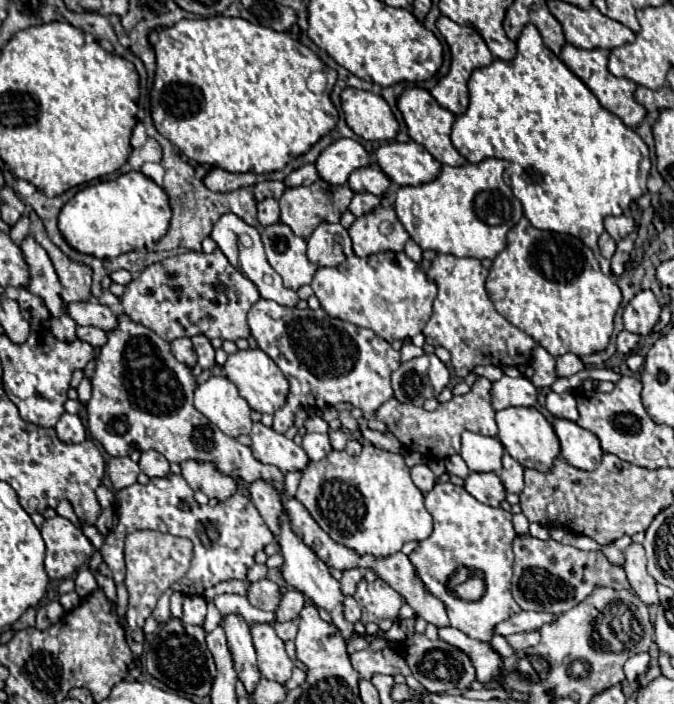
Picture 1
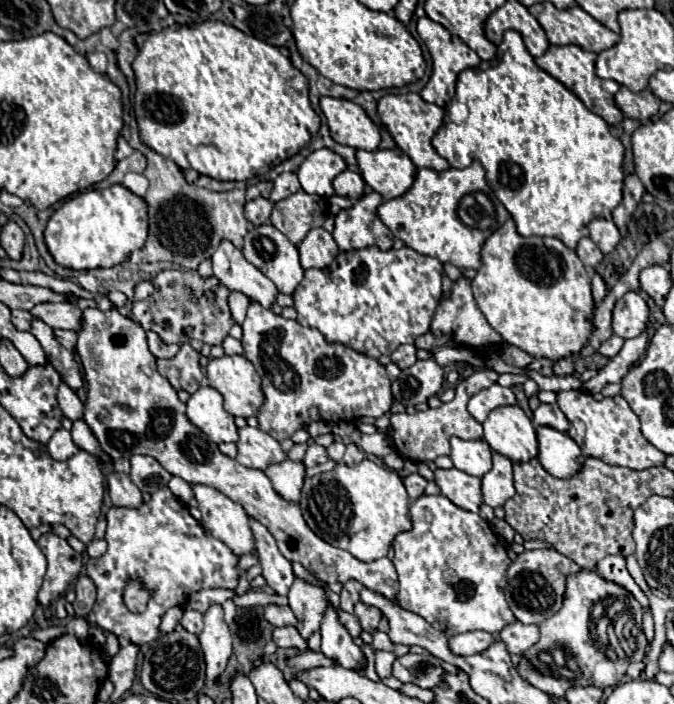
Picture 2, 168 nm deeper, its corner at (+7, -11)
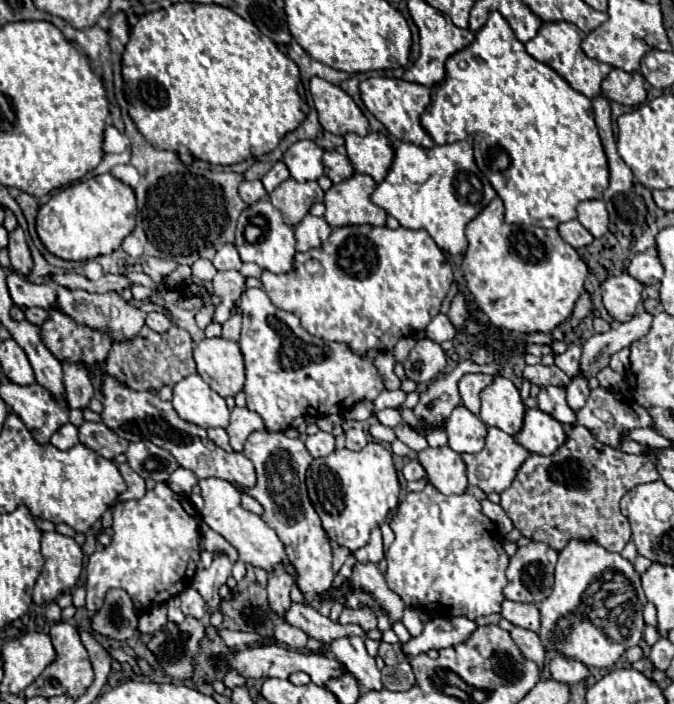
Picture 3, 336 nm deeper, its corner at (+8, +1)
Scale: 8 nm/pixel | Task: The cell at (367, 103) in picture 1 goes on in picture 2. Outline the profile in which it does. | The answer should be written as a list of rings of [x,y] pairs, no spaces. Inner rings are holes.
[[[322,98],[320,108],[328,120],[330,134],[338,144],[356,150],[376,150],[380,144],[380,130],[368,118],[362,106],[344,98]]]

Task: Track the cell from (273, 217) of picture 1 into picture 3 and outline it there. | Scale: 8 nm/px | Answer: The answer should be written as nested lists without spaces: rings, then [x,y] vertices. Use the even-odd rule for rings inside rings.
[[[243,180],[241,186],[239,186],[239,196],[243,198],[245,204],[253,204],[253,202],[265,198],[267,192],[265,192],[261,180],[251,180],[251,182],[249,180]]]

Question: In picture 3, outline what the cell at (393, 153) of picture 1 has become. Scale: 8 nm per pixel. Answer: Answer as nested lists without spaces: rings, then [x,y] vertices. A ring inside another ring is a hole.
[[[369,132],[367,136],[345,134],[345,150],[355,172],[369,174],[377,184],[385,180],[385,172],[393,162],[393,146],[387,136],[379,132]]]

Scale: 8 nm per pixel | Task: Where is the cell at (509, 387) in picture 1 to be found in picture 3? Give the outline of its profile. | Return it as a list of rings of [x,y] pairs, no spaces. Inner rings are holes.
[[[465,374],[459,380],[459,394],[463,406],[467,406],[473,414],[479,414],[479,392],[489,386],[493,376],[489,374]]]

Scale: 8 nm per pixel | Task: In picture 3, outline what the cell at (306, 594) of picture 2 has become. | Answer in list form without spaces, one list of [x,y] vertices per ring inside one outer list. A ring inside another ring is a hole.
[[[269,430],[251,432],[241,454],[253,462],[257,484],[253,488],[241,488],[241,484],[233,486],[239,492],[253,496],[263,506],[261,518],[277,532],[279,540],[285,544],[289,560],[299,572],[299,588],[305,594],[307,604],[313,604],[319,600],[319,594],[331,588],[335,576],[331,566],[331,542],[327,532],[321,528],[321,518],[317,516],[305,486],[305,474],[313,462],[313,456],[309,456],[305,444],[299,438],[291,440],[283,432]]]

